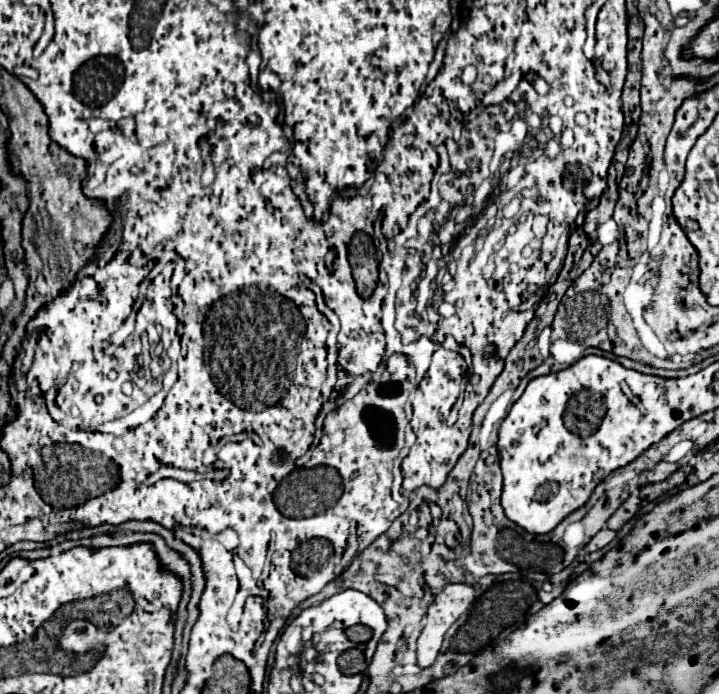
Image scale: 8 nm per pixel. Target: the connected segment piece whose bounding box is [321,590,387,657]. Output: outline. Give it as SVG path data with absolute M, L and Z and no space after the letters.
M345 590L323 604L323 618L329 618L329 624L325 628L331 628L331 622L341 622L343 628L349 628L353 624L365 624L373 630L373 641L369 642L369 657L373 657L379 638L387 630L387 618L383 614L383 608L371 600L367 594L357 590Z

